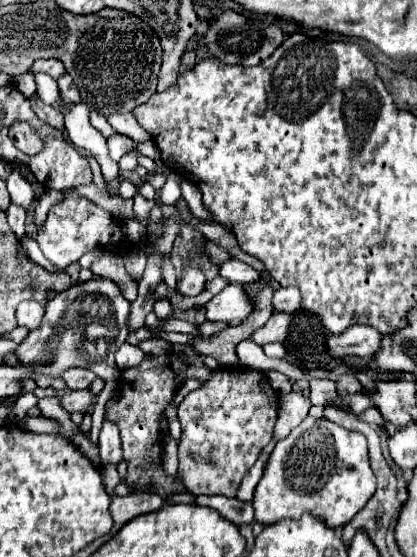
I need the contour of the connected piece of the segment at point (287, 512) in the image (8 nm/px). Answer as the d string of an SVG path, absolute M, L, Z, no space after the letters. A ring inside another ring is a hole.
M307 416L297 428L291 430L287 438L279 440L275 450L271 452L271 458L265 466L265 472L253 496L255 520L261 524L273 524L283 518L299 518L303 512L311 512L315 516L321 516L329 526L339 528L345 526L355 516L355 512L363 508L363 504L367 504L373 492L375 492L375 474L369 466L367 438L327 418Z

